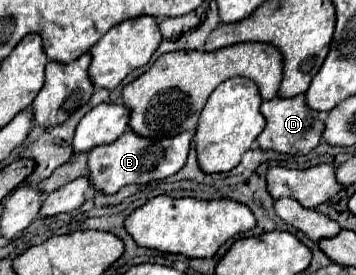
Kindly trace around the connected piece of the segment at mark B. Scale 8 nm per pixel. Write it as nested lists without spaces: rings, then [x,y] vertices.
[[[128,130],[116,142],[98,146],[88,154],[88,180],[102,194],[116,194],[122,186],[128,184],[148,184],[154,180],[164,180],[176,174],[186,164],[190,140],[192,132],[182,132],[178,136],[162,140],[150,140]]]

